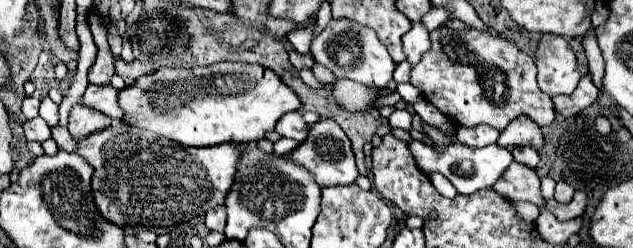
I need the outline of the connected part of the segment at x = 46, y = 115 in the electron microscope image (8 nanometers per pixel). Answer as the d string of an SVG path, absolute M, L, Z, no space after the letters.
M46 97L46 99L42 101L42 105L40 105L40 117L42 117L50 127L56 127L56 125L58 125L58 105L56 105L50 97Z

